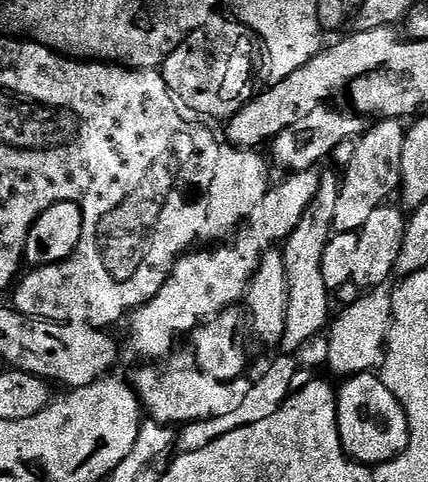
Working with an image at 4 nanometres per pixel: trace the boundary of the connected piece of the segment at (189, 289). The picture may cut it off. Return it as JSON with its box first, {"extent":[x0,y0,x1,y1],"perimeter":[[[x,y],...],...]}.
{"extent":[131,170,320,355],"perimeter":[[[315,170],[294,171],[287,178],[285,183],[278,184],[276,188],[273,186],[267,192],[268,204],[257,204],[246,222],[246,228],[235,238],[211,249],[189,253],[169,273],[168,280],[154,298],[131,312],[132,345],[140,354],[156,355],[160,351],[171,354],[176,335],[190,330],[203,319],[211,320],[236,305],[232,303],[239,299],[241,302],[247,296],[248,284],[252,282],[252,275],[264,252],[284,243],[318,193],[320,176]]]}

